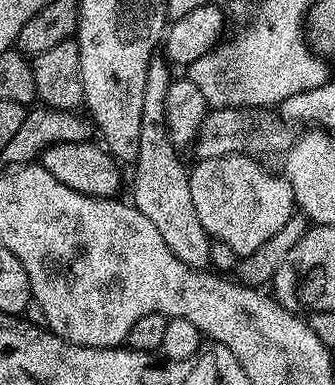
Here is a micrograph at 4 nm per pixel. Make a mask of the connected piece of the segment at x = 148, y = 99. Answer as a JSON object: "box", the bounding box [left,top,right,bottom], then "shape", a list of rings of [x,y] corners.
{"box":[132,57,212,269],"shape":[[[162,57],[151,59],[148,65],[148,77],[144,81],[144,113],[140,121],[140,149],[138,158],[132,164],[132,170],[134,170],[132,206],[140,213],[144,213],[144,217],[148,217],[148,221],[152,221],[152,225],[156,225],[160,237],[164,237],[164,245],[168,245],[168,249],[172,249],[172,253],[176,253],[176,257],[180,257],[180,261],[184,261],[184,265],[206,269],[210,267],[212,240],[207,235],[204,225],[200,225],[200,217],[196,217],[196,205],[192,205],[190,171],[182,164],[182,159],[178,156],[181,154],[176,150],[166,124],[166,102],[168,101],[168,89],[172,82],[170,70],[172,70],[171,64]]]}

